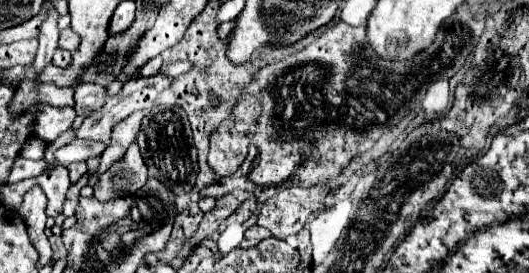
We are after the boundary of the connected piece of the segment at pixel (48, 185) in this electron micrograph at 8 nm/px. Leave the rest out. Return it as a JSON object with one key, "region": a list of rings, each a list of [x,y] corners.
{"region":[[[55,165],[49,171],[45,171],[45,175],[37,175],[33,179],[27,179],[27,183],[29,183],[29,187],[39,185],[43,189],[43,193],[47,195],[47,217],[57,217],[57,215],[62,213],[65,193],[71,187],[67,167]]]}

